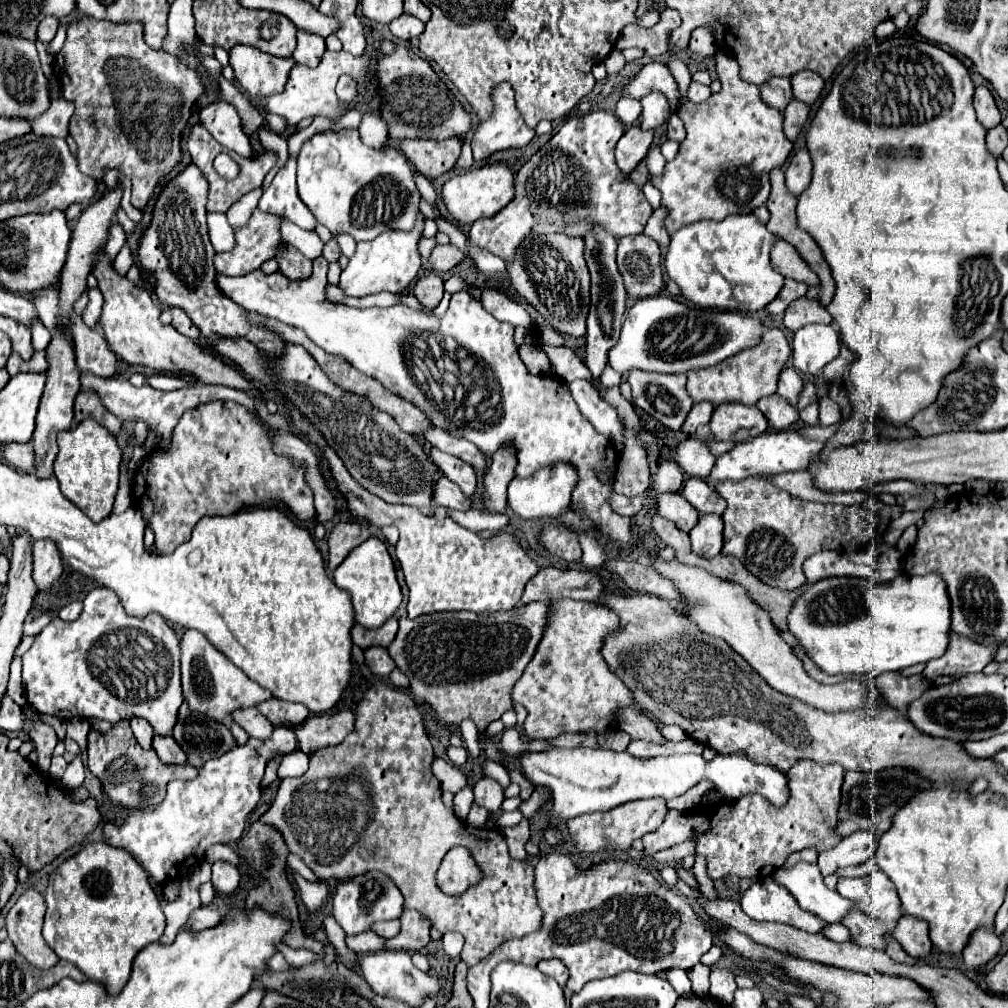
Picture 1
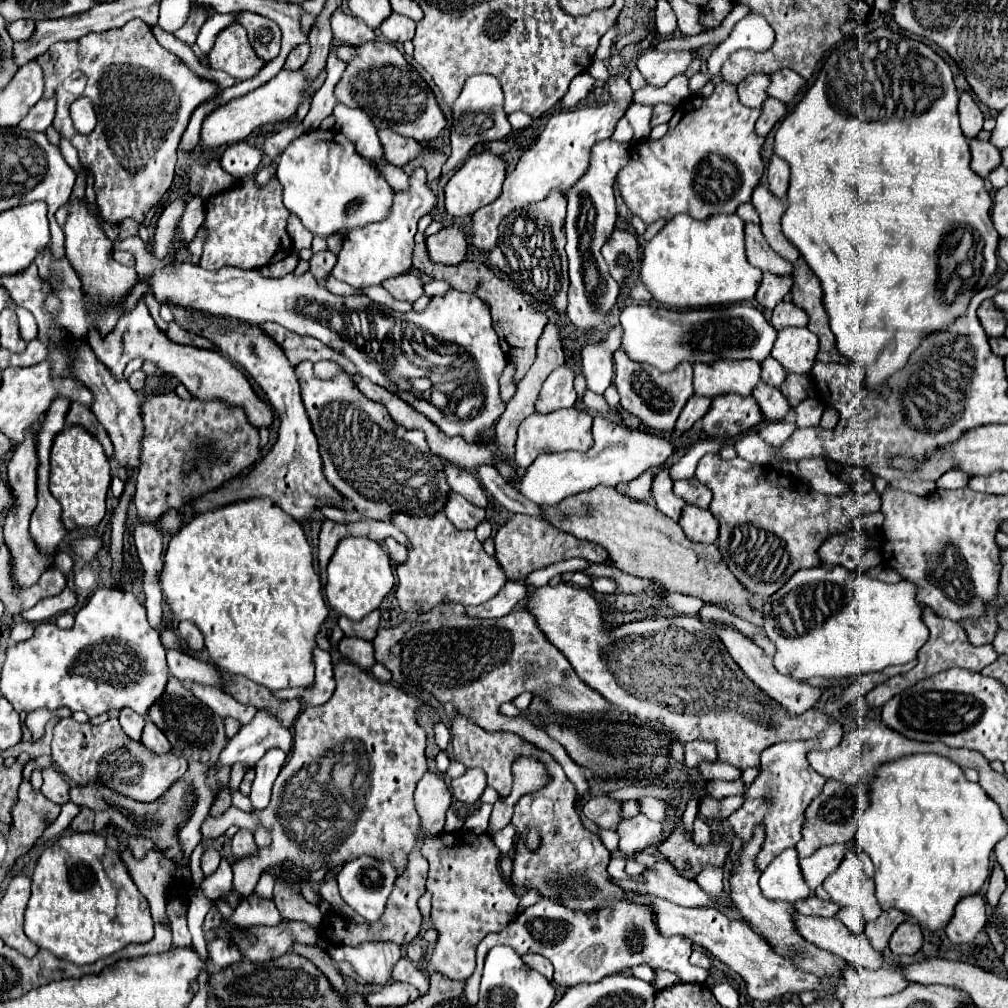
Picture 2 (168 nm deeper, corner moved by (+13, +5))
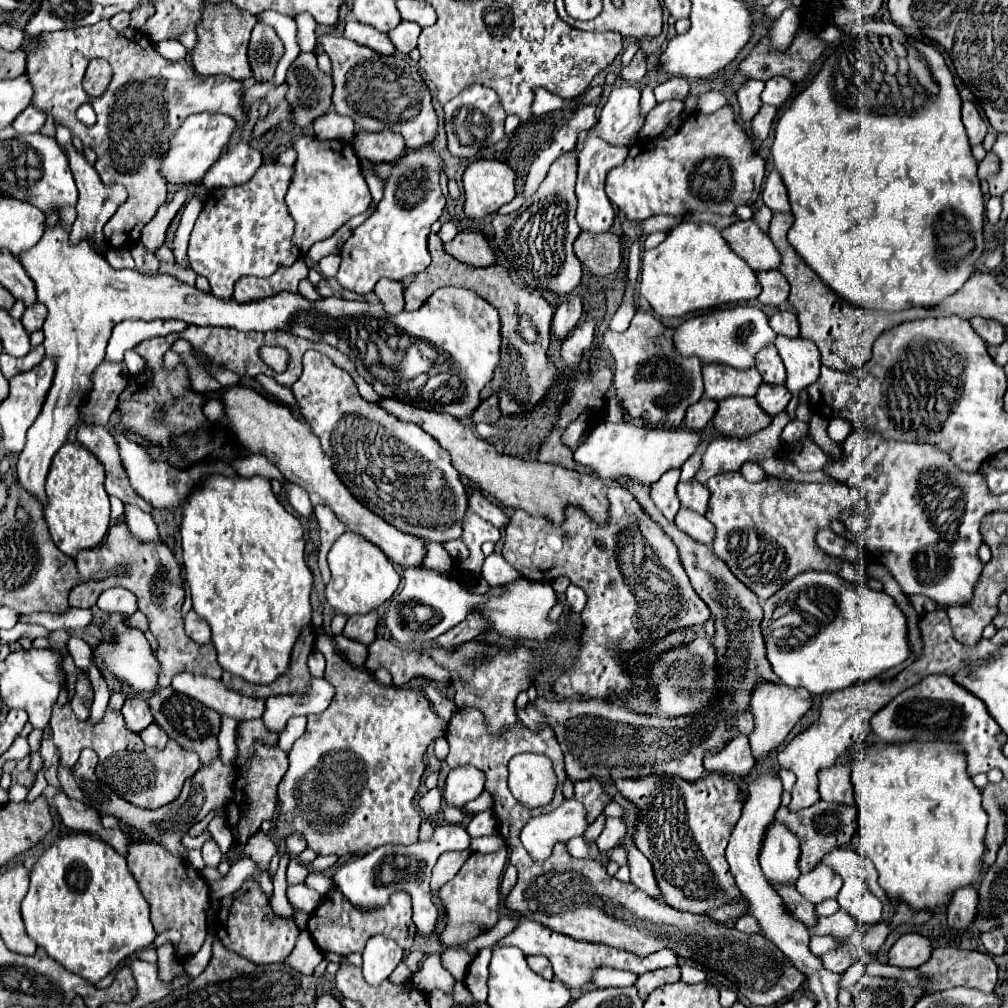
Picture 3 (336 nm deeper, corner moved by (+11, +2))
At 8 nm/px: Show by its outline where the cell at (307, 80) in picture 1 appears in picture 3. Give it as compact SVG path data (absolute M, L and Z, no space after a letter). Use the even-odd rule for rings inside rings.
M199 113L199 115L187 117L187 121L179 127L175 137L171 139L171 147L163 157L161 171L163 171L163 177L167 179L167 183L173 183L173 185L201 183L207 169L219 159L221 151L227 147L235 129L237 129L237 121L229 115Z

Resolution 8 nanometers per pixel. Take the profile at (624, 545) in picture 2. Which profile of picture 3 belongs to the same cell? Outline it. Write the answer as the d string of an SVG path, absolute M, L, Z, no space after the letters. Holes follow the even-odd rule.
M379 399L379 407L383 407L387 413L395 415L401 421L417 423L425 433L435 437L443 449L449 451L453 467L469 477L475 487L503 503L505 507L521 509L529 515L537 515L543 519L549 519L555 525L561 525L565 521L565 511L573 505L579 507L589 519L593 519L597 525L607 525L609 521L609 499L605 495L605 483L593 475L579 473L575 469L565 469L551 463L541 461L525 461L511 455L501 455L495 451L491 443L477 437L471 429L467 429L459 419L447 415L447 413L435 413L425 411L419 407L413 407L409 403L397 401L397 399Z

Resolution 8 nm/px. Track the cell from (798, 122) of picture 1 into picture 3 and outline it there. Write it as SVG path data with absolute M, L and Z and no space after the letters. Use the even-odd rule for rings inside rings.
M763 105L761 111L753 117L753 139L755 139L755 141L767 139L769 131L771 131L771 123L773 123L773 119L775 119L775 113L777 113L775 107Z

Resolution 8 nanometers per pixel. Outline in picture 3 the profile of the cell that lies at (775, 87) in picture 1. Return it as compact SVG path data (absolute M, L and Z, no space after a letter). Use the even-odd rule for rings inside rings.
M749 79L741 85L741 89L737 91L737 99L739 99L739 115L743 121L751 121L757 113L759 113L759 107L763 105L761 103L761 93L765 89L765 83L763 81L755 81L755 79Z

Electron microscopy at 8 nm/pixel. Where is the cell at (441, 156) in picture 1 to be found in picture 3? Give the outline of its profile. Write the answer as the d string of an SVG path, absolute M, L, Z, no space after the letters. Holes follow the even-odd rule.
M361 131L355 141L355 153L359 157L371 159L373 163L397 163L397 159L405 155L405 145L403 137L391 131Z

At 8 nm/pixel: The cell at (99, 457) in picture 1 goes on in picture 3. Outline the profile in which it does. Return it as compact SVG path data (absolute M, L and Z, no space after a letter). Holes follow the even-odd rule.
M65 443L53 457L53 465L49 469L47 475L47 497L49 497L49 507L45 507L45 519L49 525L49 535L53 539L53 543L65 553L75 557L81 549L91 549L97 547L103 537L107 535L109 529L109 495L105 491L105 467L99 463L99 459L95 459L95 455L91 455L91 451L87 451L85 447L81 447L79 443Z

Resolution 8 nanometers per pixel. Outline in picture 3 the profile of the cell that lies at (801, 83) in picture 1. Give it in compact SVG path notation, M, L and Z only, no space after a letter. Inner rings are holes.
M771 77L767 83L765 83L765 91L761 93L761 101L765 105L773 105L773 107L781 107L789 95L793 93L793 81L791 79L785 79L785 77Z

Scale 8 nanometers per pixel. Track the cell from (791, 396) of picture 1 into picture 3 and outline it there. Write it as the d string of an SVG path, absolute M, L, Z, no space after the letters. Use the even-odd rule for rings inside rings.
M775 345L765 347L763 353L757 355L755 367L759 369L765 383L769 383L769 385L785 385L785 367L783 367L783 361L781 361Z

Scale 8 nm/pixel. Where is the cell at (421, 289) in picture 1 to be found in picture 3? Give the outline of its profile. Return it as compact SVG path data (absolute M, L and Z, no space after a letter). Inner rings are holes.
M381 279L375 285L375 295L379 297L379 301L383 303L385 311L395 315L401 313L405 307L405 297L403 297L403 283L399 281L391 281L391 279Z

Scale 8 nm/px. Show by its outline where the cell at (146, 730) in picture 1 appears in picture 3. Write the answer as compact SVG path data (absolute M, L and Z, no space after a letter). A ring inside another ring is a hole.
M129 697L121 709L127 727L131 727L131 731L141 733L145 727L149 727L153 723L153 715L149 711L149 703L145 699L139 697Z

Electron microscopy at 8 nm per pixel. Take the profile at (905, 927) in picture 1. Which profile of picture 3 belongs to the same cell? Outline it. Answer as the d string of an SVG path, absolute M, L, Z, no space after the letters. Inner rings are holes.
M905 933L889 951L889 965L919 967L931 957L931 943L919 933Z

